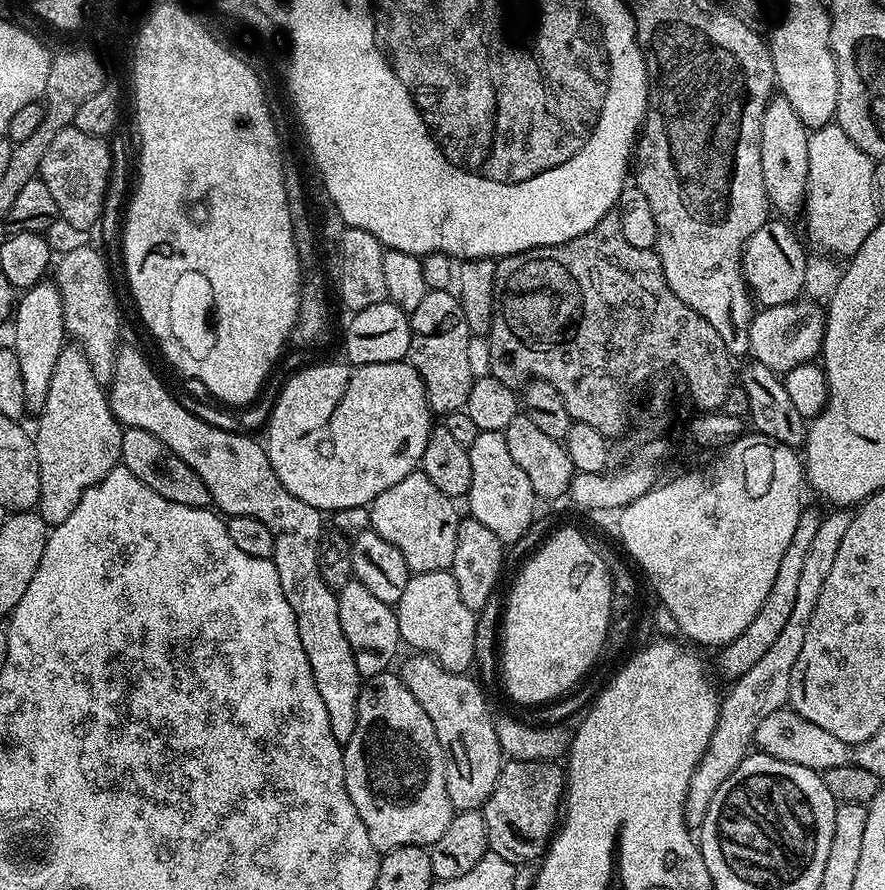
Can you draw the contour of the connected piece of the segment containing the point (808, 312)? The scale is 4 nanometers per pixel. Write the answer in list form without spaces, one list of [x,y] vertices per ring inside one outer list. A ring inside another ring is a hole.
[[[797,298],[782,306],[761,307],[753,315],[750,326],[751,359],[778,374],[794,370],[794,366],[815,361],[824,347],[825,309],[812,300]]]

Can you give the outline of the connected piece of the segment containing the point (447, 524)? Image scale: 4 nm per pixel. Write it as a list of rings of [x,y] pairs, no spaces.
[[[417,470],[402,478],[402,482],[390,486],[390,490],[382,490],[382,494],[372,500],[371,528],[382,534],[382,538],[386,538],[390,546],[398,546],[398,550],[402,550],[402,556],[406,558],[413,573],[448,570],[452,566],[454,546],[458,542],[458,526],[462,519],[461,513],[456,513],[452,504],[455,504],[453,497],[442,494],[442,490],[438,490],[438,486],[434,486],[434,482],[430,482],[430,478],[426,478],[423,471]]]

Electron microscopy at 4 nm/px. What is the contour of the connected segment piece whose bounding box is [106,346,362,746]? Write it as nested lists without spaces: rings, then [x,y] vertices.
[[[121,347],[116,353],[116,365],[112,371],[112,382],[106,388],[108,405],[114,418],[124,428],[137,428],[154,434],[190,470],[194,470],[202,482],[206,482],[206,490],[212,495],[213,501],[220,500],[219,511],[225,517],[249,516],[258,518],[274,534],[274,554],[271,560],[276,563],[278,578],[282,582],[282,594],[286,594],[286,602],[290,602],[290,610],[294,610],[294,618],[298,622],[298,638],[302,638],[302,650],[306,650],[306,658],[310,662],[310,670],[314,674],[314,682],[318,686],[318,694],[322,694],[322,702],[326,702],[326,714],[330,714],[330,730],[334,730],[334,738],[341,746],[348,744],[354,734],[354,726],[358,722],[358,698],[362,687],[362,677],[354,662],[354,654],[350,650],[350,642],[346,642],[346,633],[342,630],[342,622],[338,620],[338,598],[336,592],[323,580],[320,569],[321,537],[326,532],[322,514],[314,506],[306,506],[302,498],[294,498],[282,482],[278,482],[278,474],[274,474],[274,466],[270,466],[268,449],[263,443],[251,440],[251,435],[240,430],[220,428],[211,419],[195,416],[184,404],[179,404],[168,393],[168,388],[152,373],[150,365],[136,348]]]

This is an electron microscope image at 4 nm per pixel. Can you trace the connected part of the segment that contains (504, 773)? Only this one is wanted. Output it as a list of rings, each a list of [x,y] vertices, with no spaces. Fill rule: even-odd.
[[[509,759],[507,762],[501,763],[500,773],[498,774],[498,782],[494,782],[494,790],[490,794],[490,798],[485,802],[482,809],[484,813],[484,821],[486,822],[486,834],[488,835],[488,846],[491,852],[498,854],[502,858],[506,858],[511,864],[519,865],[520,860],[539,861],[543,857],[557,827],[558,821],[562,816],[562,801],[566,791],[566,772],[563,767],[559,768],[559,763],[550,760],[514,760]]]

